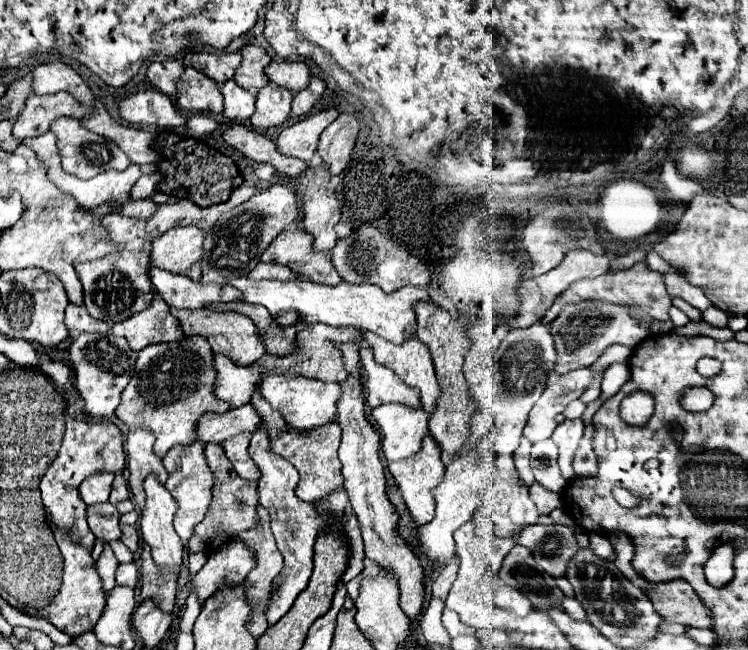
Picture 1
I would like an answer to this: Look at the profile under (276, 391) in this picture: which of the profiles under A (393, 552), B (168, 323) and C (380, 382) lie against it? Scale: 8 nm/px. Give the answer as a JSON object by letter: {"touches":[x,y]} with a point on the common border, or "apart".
{"A":{"touches":[336,401]},"B":"apart","C":"apart"}

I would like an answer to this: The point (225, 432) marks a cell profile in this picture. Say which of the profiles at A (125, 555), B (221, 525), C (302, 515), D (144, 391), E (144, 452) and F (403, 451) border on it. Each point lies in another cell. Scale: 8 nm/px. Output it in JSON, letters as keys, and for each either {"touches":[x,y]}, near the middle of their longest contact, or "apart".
{"A":"apart","B":{"touches":[213,441]},"C":{"touches":[261,431]},"D":{"touches":[200,417]},"E":"apart","F":"apart"}

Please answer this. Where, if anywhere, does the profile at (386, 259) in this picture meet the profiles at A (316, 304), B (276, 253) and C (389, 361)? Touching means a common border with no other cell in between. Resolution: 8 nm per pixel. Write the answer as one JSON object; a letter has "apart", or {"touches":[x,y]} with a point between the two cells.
{"A":{"touches":[382,287]},"B":{"touches":[335,267]},"C":"apart"}

